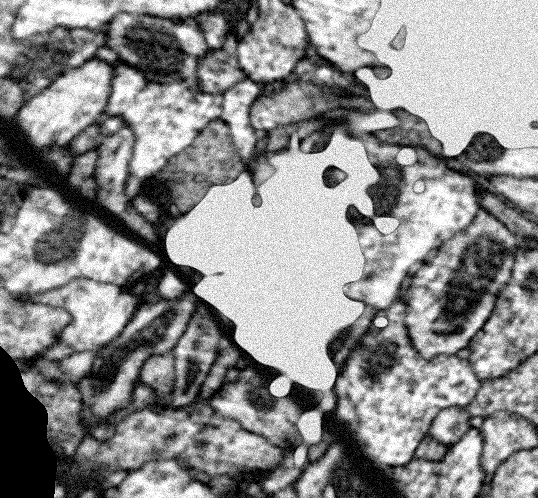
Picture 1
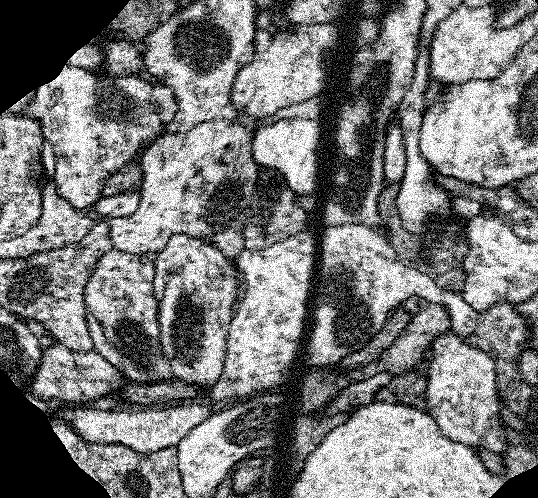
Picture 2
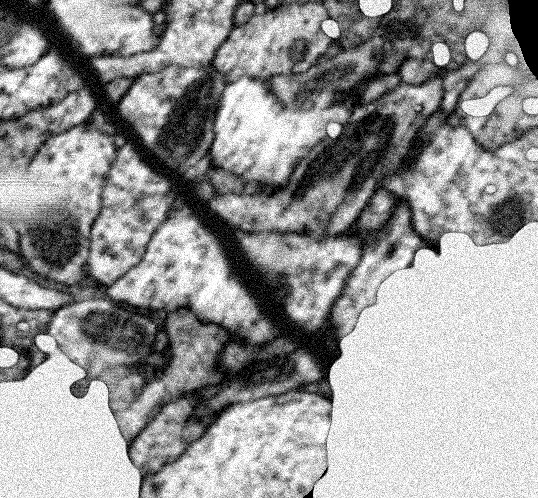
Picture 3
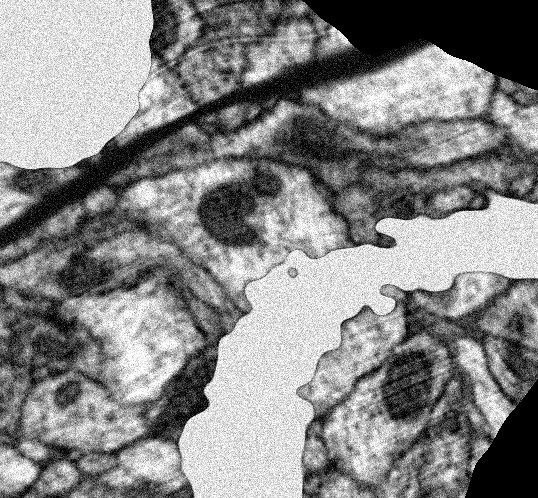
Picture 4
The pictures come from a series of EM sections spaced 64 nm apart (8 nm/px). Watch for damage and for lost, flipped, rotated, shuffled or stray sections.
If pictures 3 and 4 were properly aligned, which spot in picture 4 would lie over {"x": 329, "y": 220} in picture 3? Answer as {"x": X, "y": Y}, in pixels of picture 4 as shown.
{"x": 137, "y": 225}

